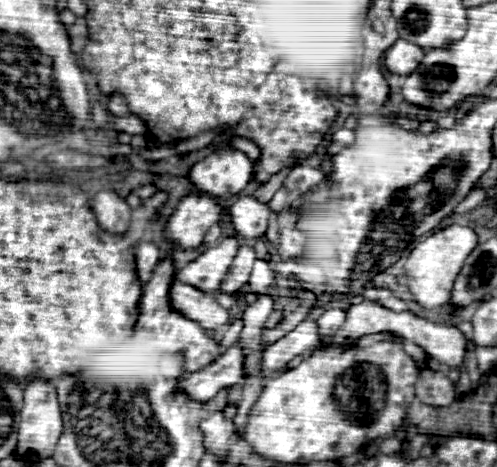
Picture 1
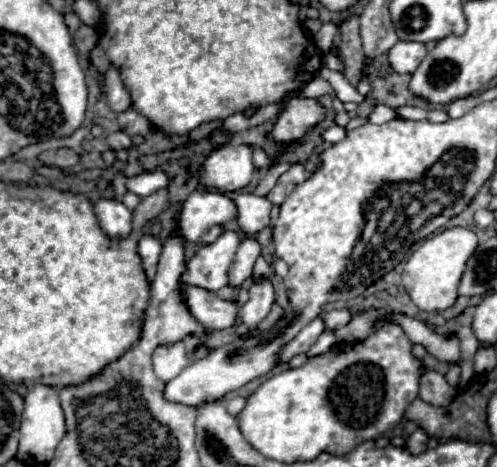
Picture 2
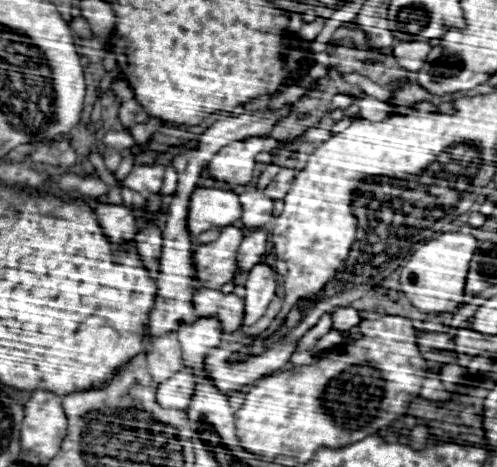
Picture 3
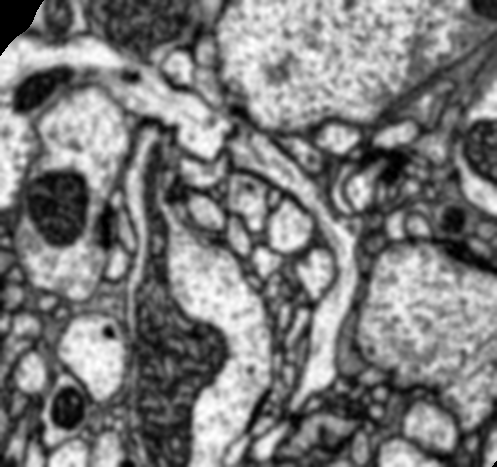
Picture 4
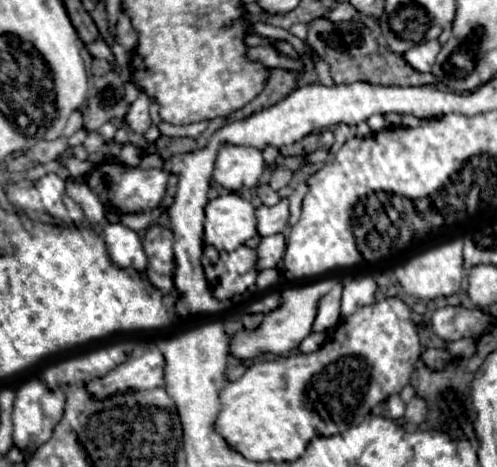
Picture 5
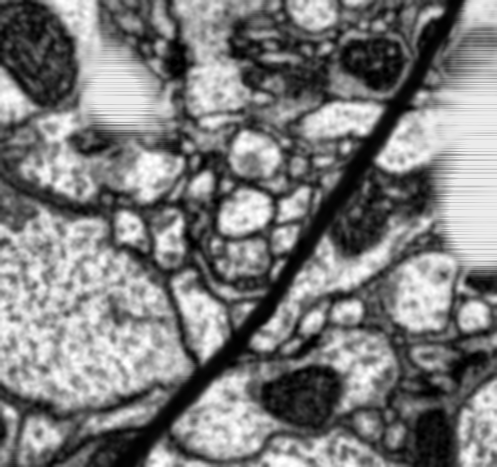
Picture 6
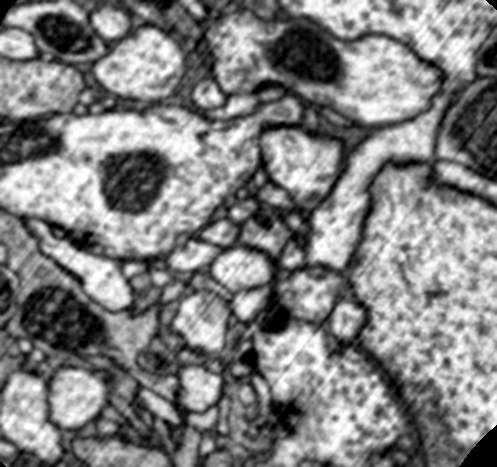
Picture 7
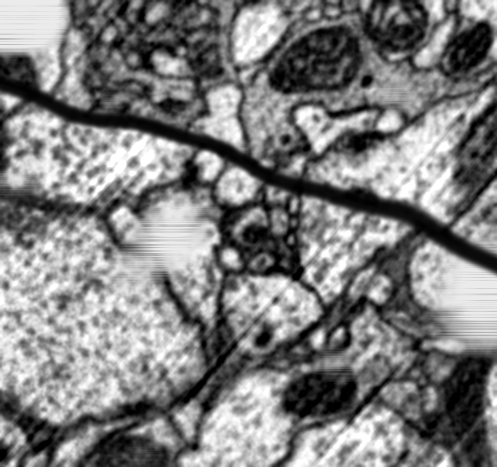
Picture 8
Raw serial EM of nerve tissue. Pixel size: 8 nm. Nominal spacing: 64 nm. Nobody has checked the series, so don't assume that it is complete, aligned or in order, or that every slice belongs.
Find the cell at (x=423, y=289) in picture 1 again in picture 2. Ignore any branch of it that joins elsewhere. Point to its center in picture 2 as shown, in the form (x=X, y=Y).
(x=434, y=271)

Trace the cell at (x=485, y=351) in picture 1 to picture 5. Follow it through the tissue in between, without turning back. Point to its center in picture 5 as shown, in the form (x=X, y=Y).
(x=464, y=347)

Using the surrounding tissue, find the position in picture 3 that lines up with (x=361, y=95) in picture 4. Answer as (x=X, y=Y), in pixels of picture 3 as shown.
(x=70, y=236)

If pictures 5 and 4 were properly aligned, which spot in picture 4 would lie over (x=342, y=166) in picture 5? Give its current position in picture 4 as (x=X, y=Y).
(x=263, y=357)

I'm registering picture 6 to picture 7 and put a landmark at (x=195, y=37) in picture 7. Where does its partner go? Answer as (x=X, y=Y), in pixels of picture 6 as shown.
(x=398, y=351)

